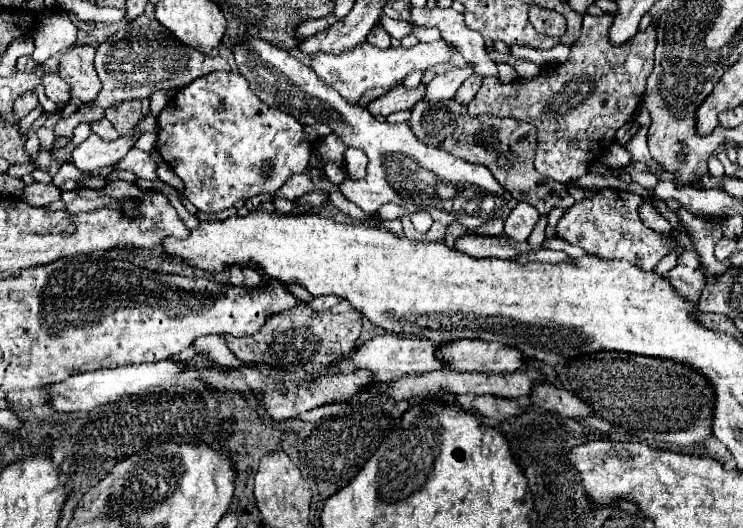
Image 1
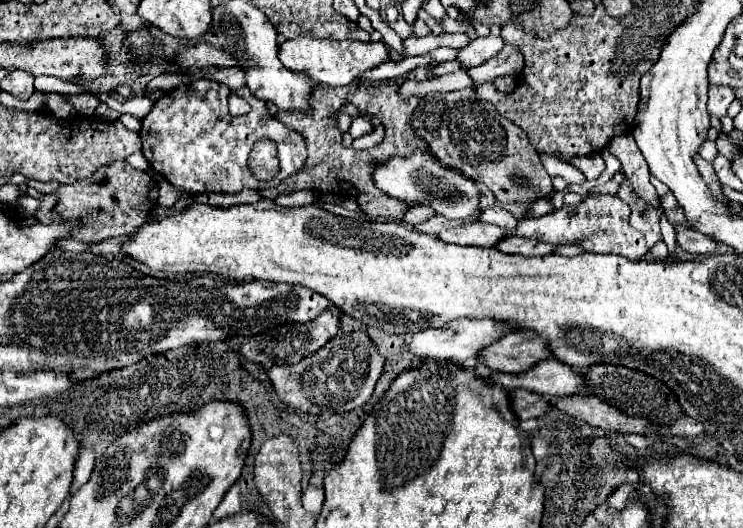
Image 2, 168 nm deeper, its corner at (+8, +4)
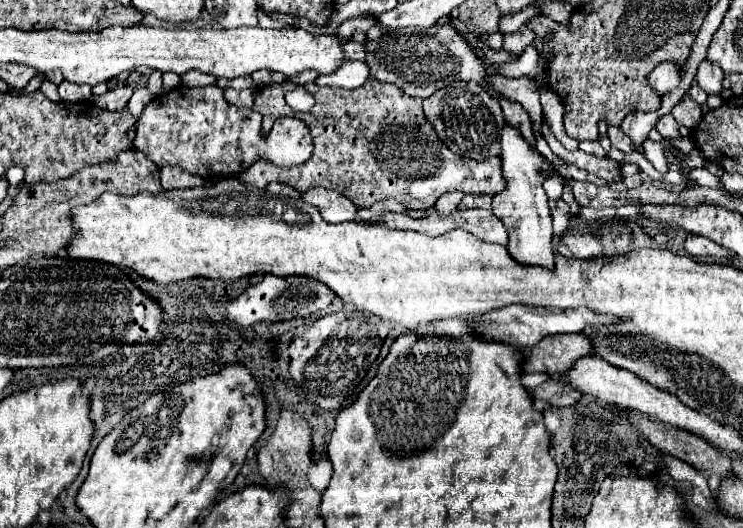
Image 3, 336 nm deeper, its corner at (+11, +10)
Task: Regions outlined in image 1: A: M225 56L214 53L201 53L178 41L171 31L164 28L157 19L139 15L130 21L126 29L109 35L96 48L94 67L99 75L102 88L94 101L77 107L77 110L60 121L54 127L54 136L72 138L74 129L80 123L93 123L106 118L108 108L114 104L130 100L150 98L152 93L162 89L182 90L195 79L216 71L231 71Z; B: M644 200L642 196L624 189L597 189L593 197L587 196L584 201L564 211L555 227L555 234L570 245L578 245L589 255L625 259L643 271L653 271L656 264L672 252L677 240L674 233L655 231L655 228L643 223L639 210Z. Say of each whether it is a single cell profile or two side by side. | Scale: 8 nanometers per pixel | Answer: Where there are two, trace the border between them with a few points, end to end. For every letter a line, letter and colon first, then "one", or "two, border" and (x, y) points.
A: one
B: one

